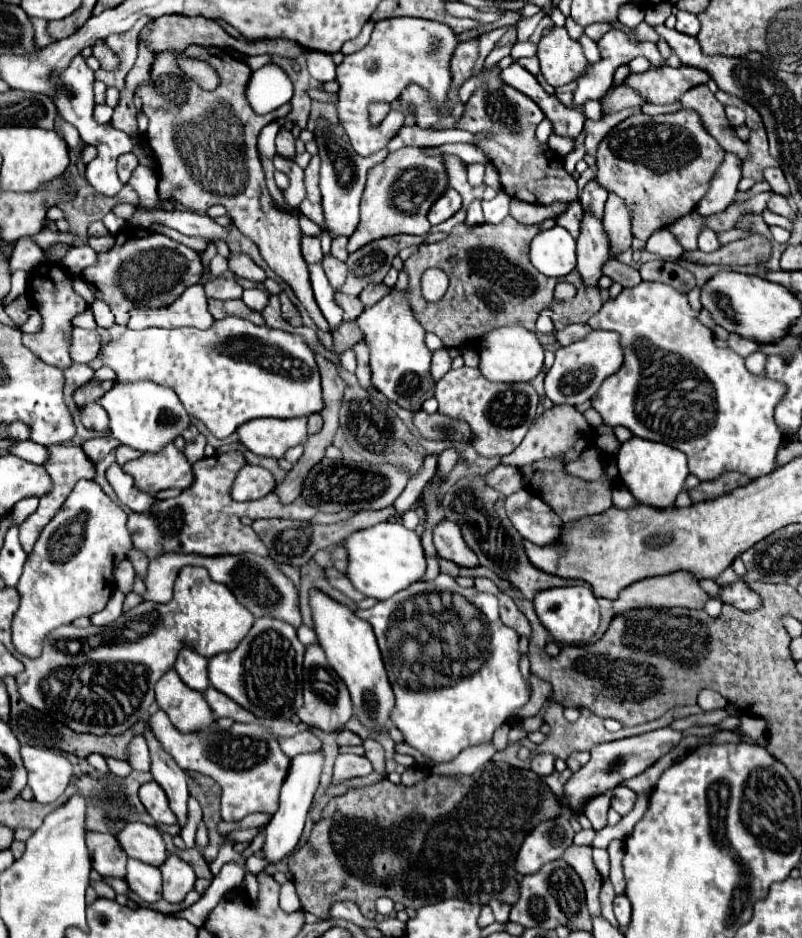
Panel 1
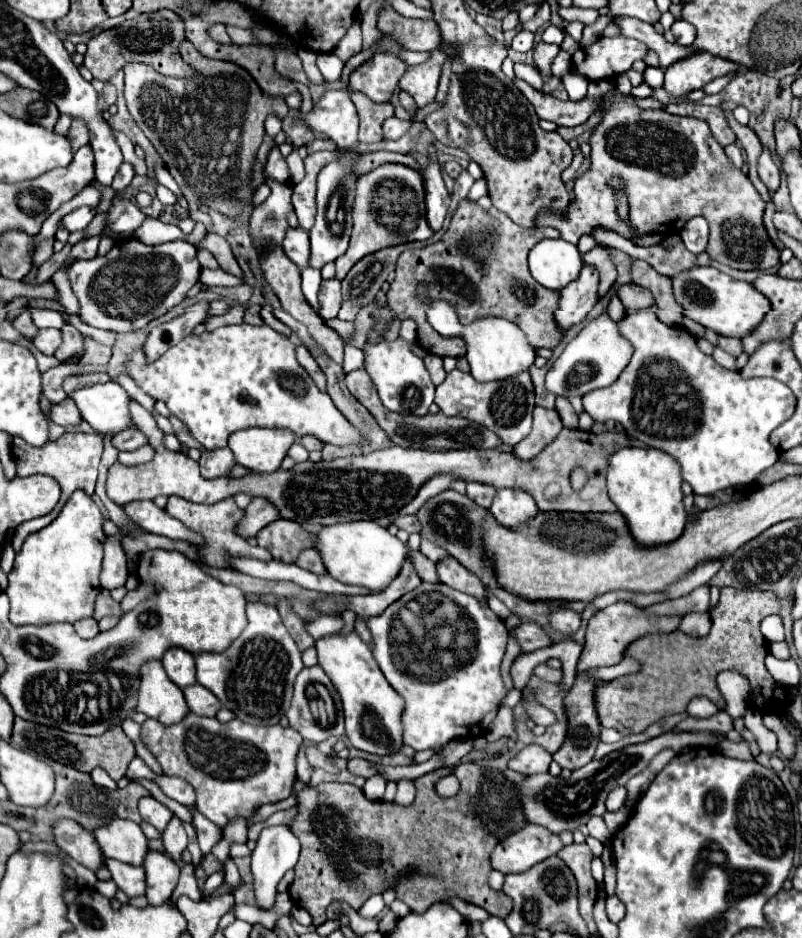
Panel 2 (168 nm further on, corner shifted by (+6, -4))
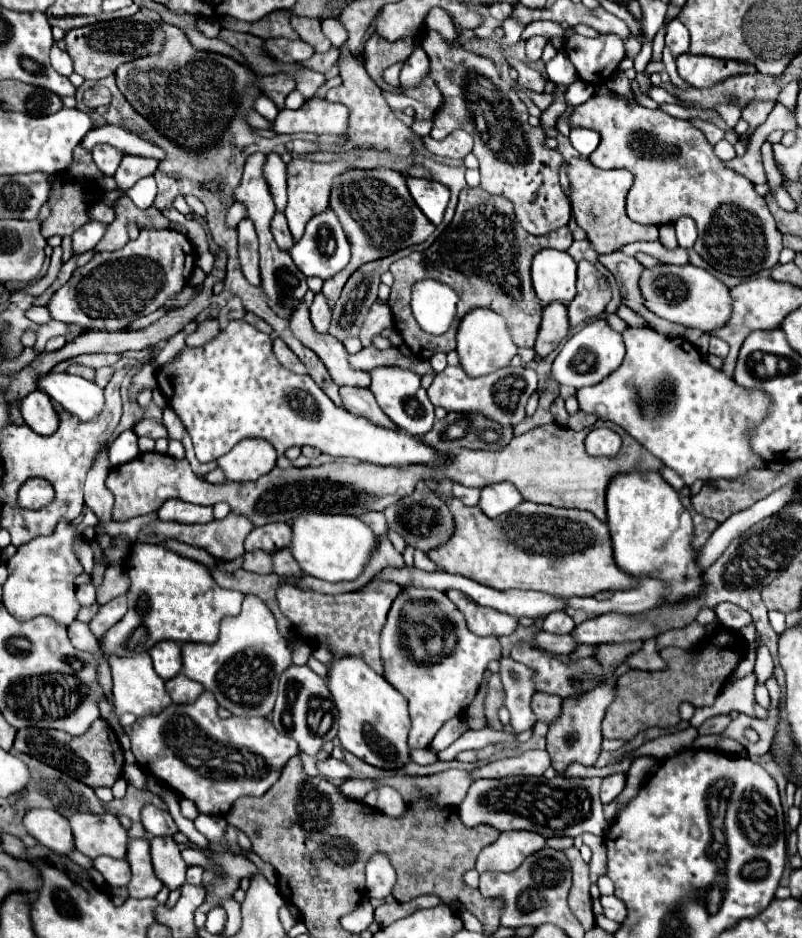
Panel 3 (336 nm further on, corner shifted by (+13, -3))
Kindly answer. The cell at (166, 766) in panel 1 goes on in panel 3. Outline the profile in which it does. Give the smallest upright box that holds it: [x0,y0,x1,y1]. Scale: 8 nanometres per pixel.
[151,837,187,891]

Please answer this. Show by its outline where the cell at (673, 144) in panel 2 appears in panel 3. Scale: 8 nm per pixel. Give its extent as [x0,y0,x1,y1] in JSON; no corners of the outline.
[571,87,783,277]

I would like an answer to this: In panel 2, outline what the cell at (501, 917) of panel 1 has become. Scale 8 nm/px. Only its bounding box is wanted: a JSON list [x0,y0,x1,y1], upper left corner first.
[446,898,490,922]

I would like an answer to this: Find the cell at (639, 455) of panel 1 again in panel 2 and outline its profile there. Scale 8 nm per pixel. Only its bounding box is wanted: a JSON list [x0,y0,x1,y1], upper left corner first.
[608,448,686,546]

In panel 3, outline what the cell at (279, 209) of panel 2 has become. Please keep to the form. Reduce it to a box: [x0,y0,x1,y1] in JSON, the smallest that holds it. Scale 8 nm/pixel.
[237,219,259,285]

